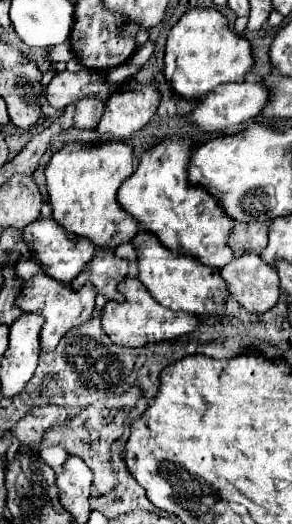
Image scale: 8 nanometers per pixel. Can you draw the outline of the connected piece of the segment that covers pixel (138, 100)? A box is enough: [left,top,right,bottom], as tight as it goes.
[97,84,161,140]

